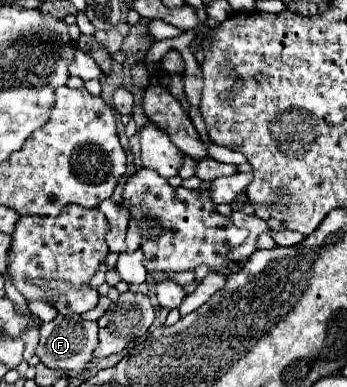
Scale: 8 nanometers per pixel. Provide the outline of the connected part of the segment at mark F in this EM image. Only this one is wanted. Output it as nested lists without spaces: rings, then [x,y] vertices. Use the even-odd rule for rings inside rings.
[[[58,315],[54,321],[40,325],[40,343],[34,353],[50,369],[80,371],[92,359],[92,351],[96,345],[98,345],[98,323],[96,321],[82,321],[80,315],[74,315],[66,325],[66,317]]]

